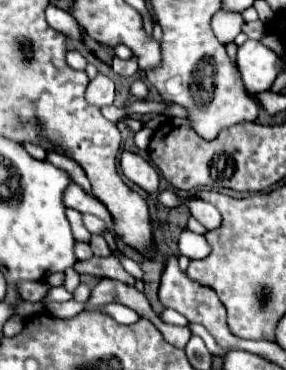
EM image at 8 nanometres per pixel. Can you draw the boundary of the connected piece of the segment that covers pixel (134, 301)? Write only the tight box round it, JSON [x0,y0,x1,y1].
[86,279,160,323]

